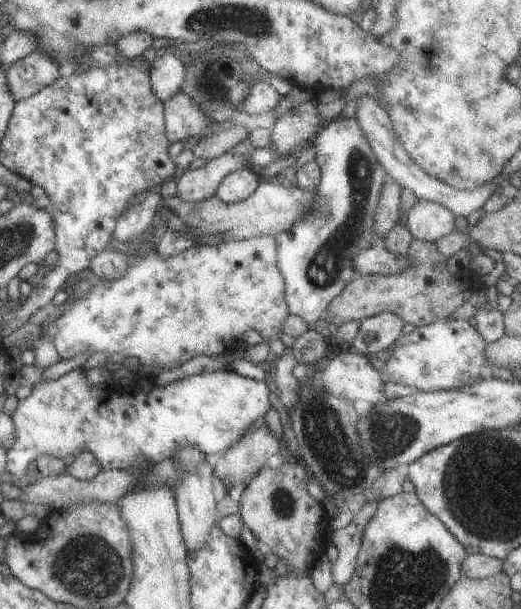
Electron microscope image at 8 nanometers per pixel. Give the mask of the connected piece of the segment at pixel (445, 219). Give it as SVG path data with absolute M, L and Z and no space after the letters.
M416 201L416 205L408 211L406 229L414 241L438 243L448 233L454 231L454 215L430 201Z

